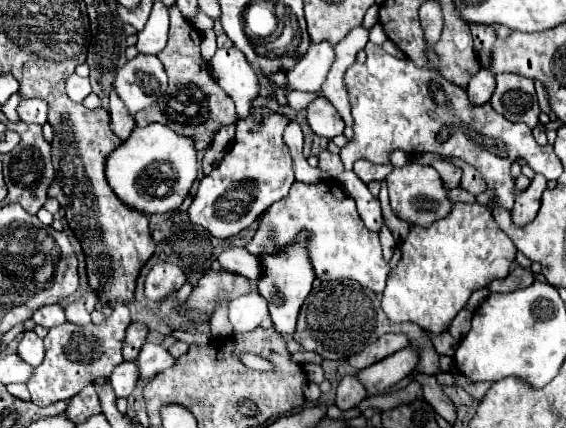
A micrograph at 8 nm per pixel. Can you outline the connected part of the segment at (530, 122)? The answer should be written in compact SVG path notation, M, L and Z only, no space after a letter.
M512 73L496 75L496 91L490 105L512 123L526 123L528 127L538 125L540 109L532 79Z

